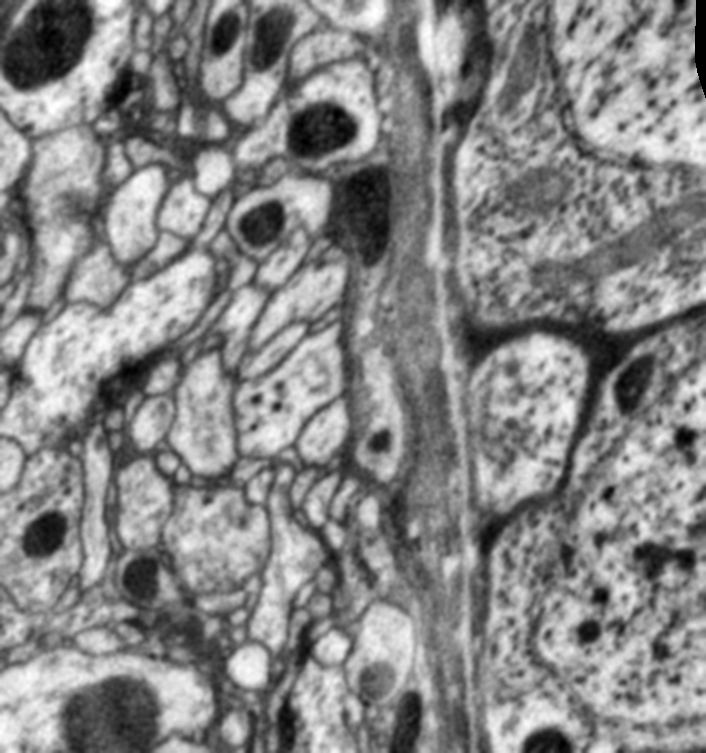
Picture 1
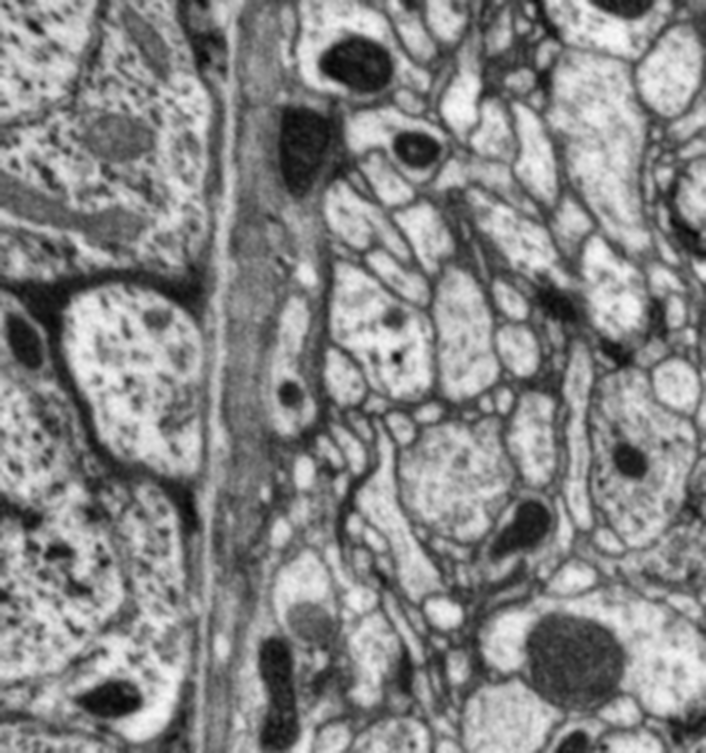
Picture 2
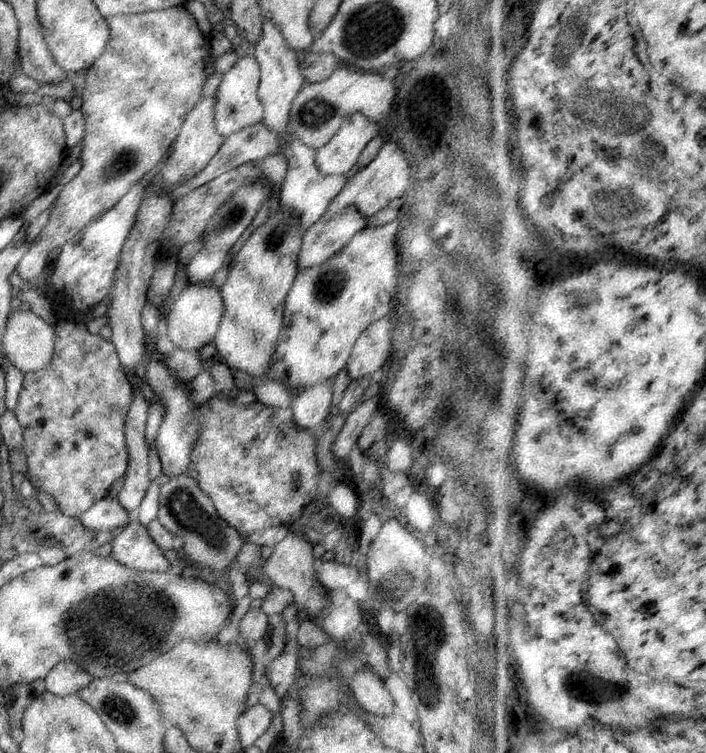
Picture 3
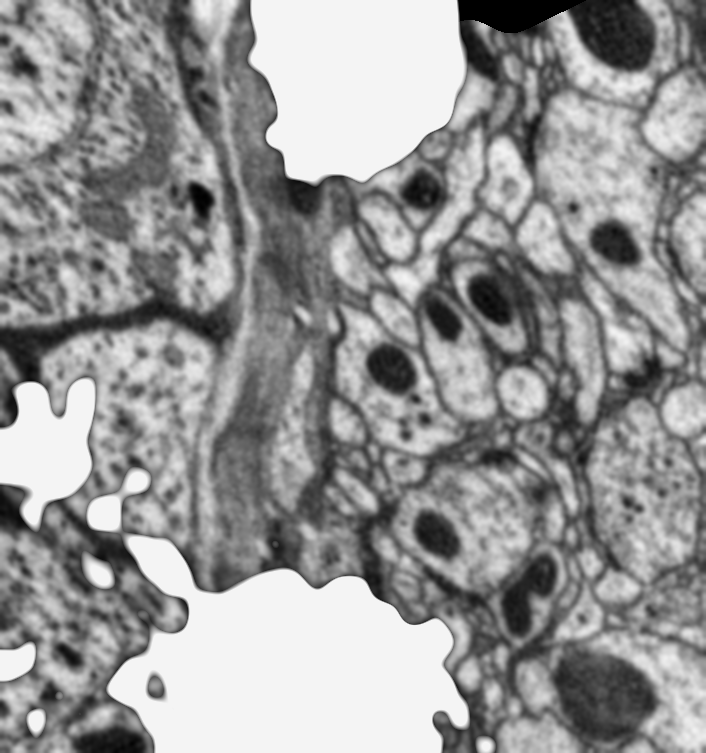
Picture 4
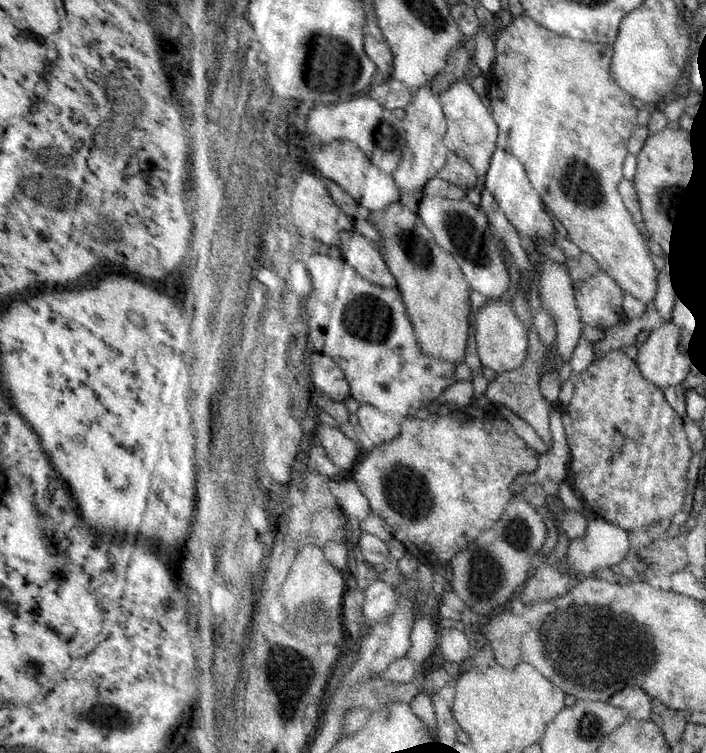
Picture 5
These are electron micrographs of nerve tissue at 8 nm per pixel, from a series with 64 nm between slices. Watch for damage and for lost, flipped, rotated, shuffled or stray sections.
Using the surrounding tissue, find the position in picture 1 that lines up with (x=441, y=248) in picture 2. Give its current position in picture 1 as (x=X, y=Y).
(x=234, y=322)

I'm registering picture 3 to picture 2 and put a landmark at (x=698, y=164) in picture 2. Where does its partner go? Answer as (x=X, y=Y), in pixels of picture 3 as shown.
(x=37, y=117)

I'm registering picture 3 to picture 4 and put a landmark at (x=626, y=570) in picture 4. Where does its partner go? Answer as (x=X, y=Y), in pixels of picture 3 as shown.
(x=96, y=503)

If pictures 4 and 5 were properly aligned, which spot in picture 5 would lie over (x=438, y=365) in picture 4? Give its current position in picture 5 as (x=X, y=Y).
(x=420, y=311)

